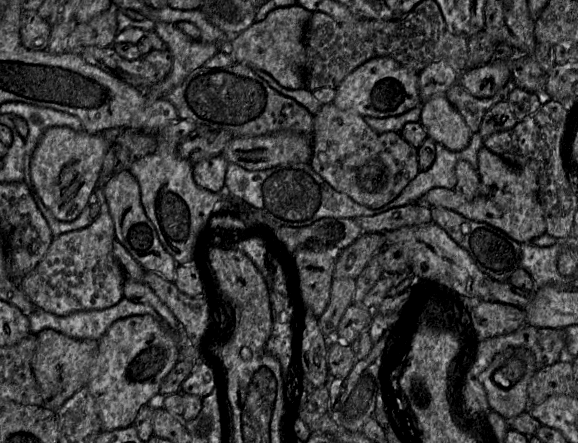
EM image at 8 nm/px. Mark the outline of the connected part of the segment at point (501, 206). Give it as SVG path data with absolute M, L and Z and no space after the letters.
M483 146L478 152L477 172L480 186L473 199L467 199L454 189L438 187L412 204L452 210L472 221L493 226L520 244L530 243L546 232L544 212L538 198L537 176L533 170L513 166Z

